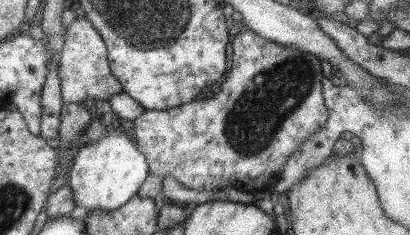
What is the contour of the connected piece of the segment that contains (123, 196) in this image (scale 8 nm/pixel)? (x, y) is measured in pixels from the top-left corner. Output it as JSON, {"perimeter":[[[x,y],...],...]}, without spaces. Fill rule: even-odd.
{"perimeter":[[[108,126],[102,138],[80,145],[73,157],[68,186],[72,188],[74,206],[84,207],[82,218],[92,210],[113,210],[124,206],[148,177],[148,168],[145,156],[132,145],[122,126]]]}

